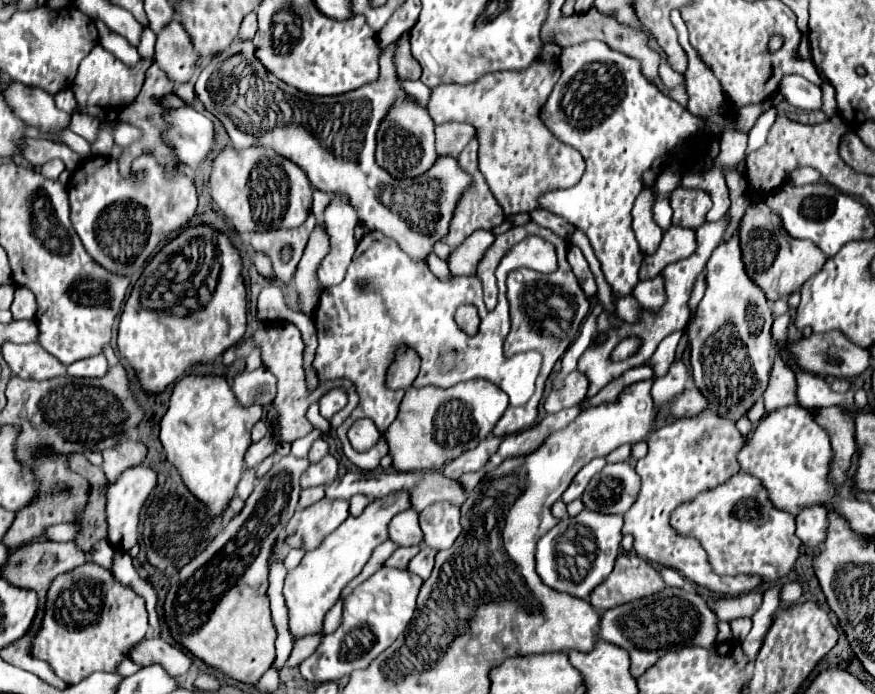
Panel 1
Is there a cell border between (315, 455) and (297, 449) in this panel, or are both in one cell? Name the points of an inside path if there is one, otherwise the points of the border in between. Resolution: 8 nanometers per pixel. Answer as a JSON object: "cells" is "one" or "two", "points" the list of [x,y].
{"cells":"two","points":[[308,457],[309,451],[311,450],[313,443],[324,436]]}

